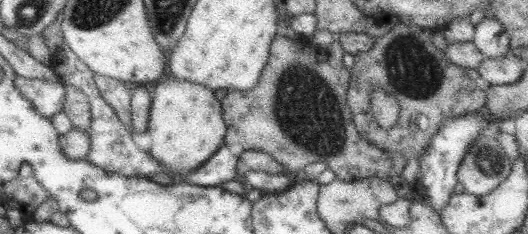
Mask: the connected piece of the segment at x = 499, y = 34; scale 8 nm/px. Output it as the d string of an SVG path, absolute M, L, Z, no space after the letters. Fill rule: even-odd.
M483 18L474 26L473 45L485 58L503 56L509 52L508 35L495 18Z

